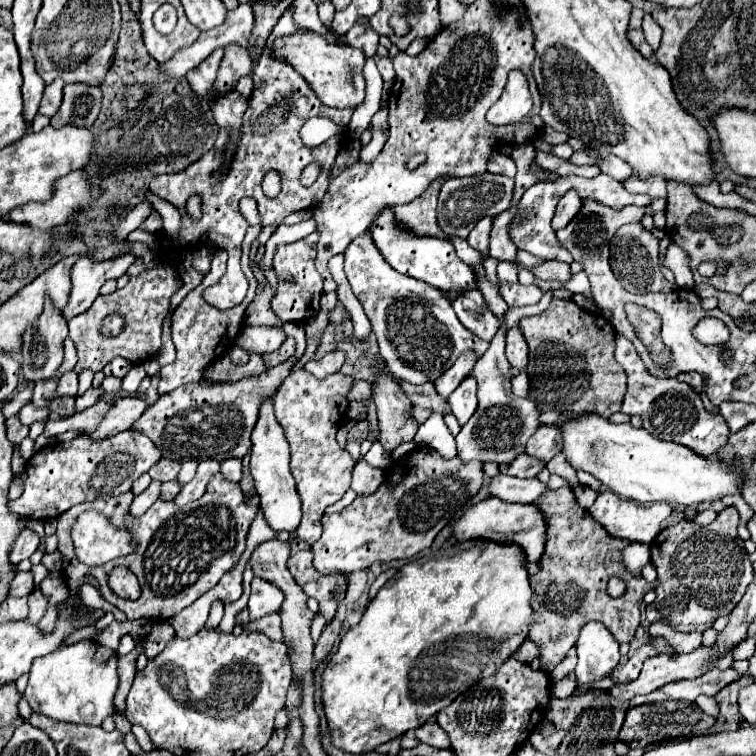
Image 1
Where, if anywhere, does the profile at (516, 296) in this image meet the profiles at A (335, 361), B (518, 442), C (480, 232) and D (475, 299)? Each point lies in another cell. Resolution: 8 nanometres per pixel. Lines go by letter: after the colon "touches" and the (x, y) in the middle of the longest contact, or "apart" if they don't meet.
A: apart
B: touches (502, 296)
C: apart
D: apart

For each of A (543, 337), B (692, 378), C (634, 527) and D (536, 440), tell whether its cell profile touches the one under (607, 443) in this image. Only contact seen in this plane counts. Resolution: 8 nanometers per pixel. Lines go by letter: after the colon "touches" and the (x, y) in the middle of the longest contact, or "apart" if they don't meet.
A: touches (599, 414)
B: apart
C: touches (640, 502)
D: touches (561, 436)

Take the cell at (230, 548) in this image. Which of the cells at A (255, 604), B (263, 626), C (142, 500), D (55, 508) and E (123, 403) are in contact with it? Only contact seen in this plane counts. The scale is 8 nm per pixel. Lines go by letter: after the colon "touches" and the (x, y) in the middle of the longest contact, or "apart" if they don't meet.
A: apart
B: apart
C: touches (143, 513)
D: touches (93, 500)
E: apart

